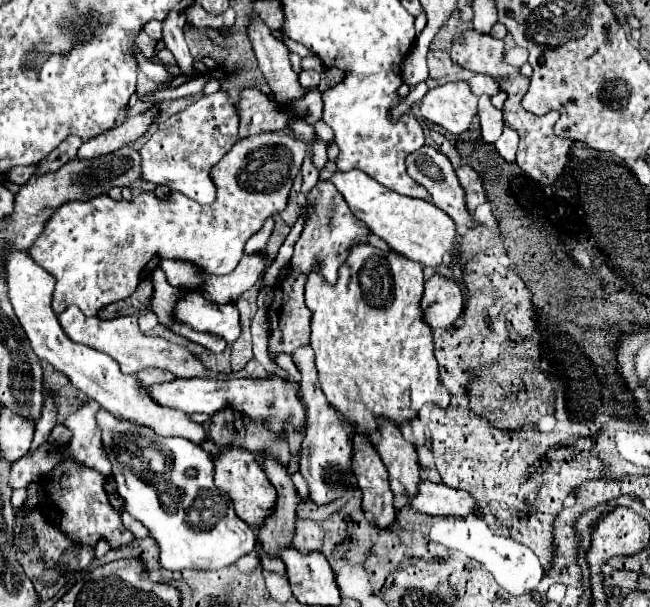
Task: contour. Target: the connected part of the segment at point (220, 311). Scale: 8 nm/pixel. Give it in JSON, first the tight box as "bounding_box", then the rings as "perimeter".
{"bounding_box":[176,292,240,344],"perimeter":[[[188,292],[176,306],[176,318],[184,324],[190,324],[194,330],[216,334],[228,344],[236,342],[240,336],[238,310],[234,304],[216,306],[196,292]]]}

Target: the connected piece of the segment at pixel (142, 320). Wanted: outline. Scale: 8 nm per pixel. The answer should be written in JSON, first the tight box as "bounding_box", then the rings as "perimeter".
{"bounding_box":[138,310,158,332],"perimeter":[[[152,310],[142,312],[140,318],[138,318],[138,324],[140,324],[140,330],[142,330],[142,332],[150,332],[150,330],[158,324],[158,316],[156,316]]]}

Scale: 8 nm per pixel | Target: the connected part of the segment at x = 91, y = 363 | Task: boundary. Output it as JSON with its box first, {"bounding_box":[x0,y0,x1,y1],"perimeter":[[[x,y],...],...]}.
{"bounding_box":[2,248,208,446],"perimeter":[[[4,248],[2,258],[4,258],[4,270],[6,270],[8,300],[16,312],[16,318],[20,320],[20,326],[22,326],[34,354],[40,360],[44,360],[44,362],[52,364],[56,370],[64,372],[80,392],[94,398],[106,412],[110,412],[118,420],[132,422],[136,426],[146,426],[164,438],[172,438],[172,436],[186,438],[198,446],[202,446],[208,440],[202,424],[192,422],[188,418],[188,414],[184,414],[182,410],[160,406],[144,390],[144,386],[140,386],[140,380],[136,376],[126,376],[120,372],[120,366],[116,360],[112,360],[110,356],[96,352],[88,346],[80,346],[64,334],[62,326],[58,324],[58,316],[52,310],[54,278],[44,268],[40,268],[36,262],[32,262],[32,256],[28,250]]]}

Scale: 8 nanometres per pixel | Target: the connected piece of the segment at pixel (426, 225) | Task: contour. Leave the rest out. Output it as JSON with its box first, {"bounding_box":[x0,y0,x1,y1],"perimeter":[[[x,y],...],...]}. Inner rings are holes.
{"bounding_box":[330,170,458,268],"perimeter":[[[360,170],[352,172],[334,172],[330,178],[336,188],[342,192],[346,198],[352,214],[368,224],[372,234],[380,236],[388,246],[398,252],[404,258],[416,260],[422,266],[436,268],[444,260],[444,254],[456,258],[458,254],[458,232],[456,224],[452,222],[450,216],[446,216],[440,208],[436,208],[432,202],[420,200],[420,198],[410,198],[402,196],[382,184],[378,184],[374,178]]]}

